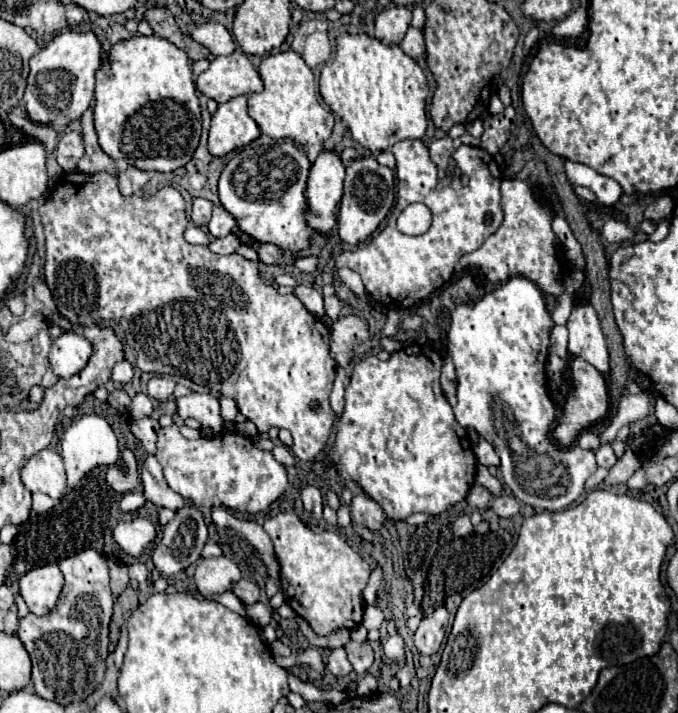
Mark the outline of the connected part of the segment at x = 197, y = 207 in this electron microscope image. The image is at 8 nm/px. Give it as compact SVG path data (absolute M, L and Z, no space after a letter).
M194 198L194 204L192 204L192 220L198 224L198 226L204 226L208 224L212 216L212 202L210 200L204 200L204 198Z

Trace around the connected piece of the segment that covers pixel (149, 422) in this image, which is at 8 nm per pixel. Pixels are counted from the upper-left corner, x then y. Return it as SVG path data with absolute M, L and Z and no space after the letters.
M142 418L142 420L132 420L130 422L132 434L142 442L142 446L146 448L148 454L156 452L156 438L158 438L158 430L160 424L154 418Z

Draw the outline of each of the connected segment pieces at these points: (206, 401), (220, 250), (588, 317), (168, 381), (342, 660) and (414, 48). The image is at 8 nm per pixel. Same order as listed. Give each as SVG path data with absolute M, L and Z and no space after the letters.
M192 392L184 398L178 398L178 414L182 418L196 418L202 428L210 428L214 432L224 430L224 420L220 416L220 402L210 394Z
M234 234L210 242L210 250L216 254L234 254L238 248L240 248L240 240Z
M580 304L572 310L568 318L568 332L568 352L572 356L582 356L594 368L606 374L610 370L608 348L600 330L598 316L590 304Z
M159 375L148 382L148 396L158 400L158 402L164 402L164 400L168 400L172 396L175 387L175 381L169 376Z
M336 648L336 650L330 652L326 668L328 668L334 676L348 676L348 674L352 674L352 664L348 662L344 648Z
M408 28L404 40L400 42L400 48L404 50L404 54L412 56L412 60L418 60L418 56L422 56L426 52L426 46L424 46L424 36L420 30L416 28Z

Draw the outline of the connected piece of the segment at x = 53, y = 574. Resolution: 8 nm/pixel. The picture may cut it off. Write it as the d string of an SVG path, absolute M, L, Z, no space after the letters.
M46 564L34 568L20 578L22 598L26 600L28 610L38 616L48 614L56 606L62 586L64 586L64 576L58 564Z

